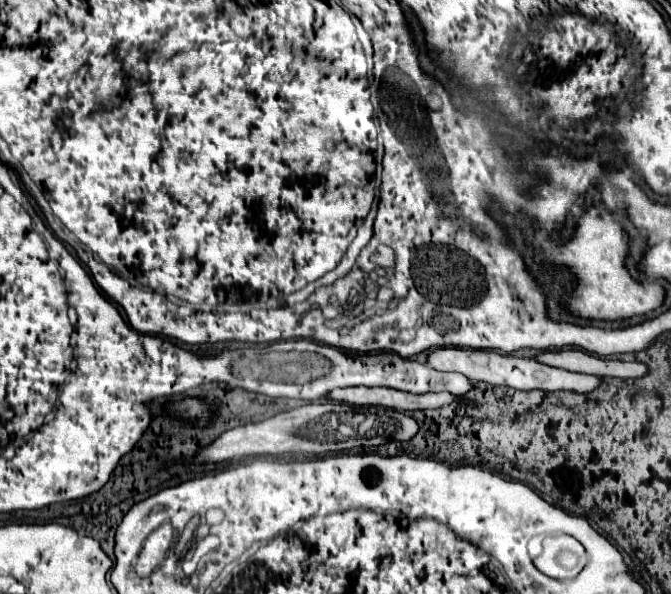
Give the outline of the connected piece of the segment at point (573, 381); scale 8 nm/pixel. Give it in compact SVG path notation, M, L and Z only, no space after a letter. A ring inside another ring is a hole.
M444 347L444 349L434 349L428 355L428 365L438 369L438 371L450 371L450 373L462 373L466 375L472 383L484 381L490 385L506 385L522 391L530 389L540 389L540 391L576 391L576 393L588 393L598 387L600 379L594 375L578 375L570 373L566 369L542 365L532 359L520 359L514 355L502 355L496 351L478 351L478 349L454 349L454 347Z

